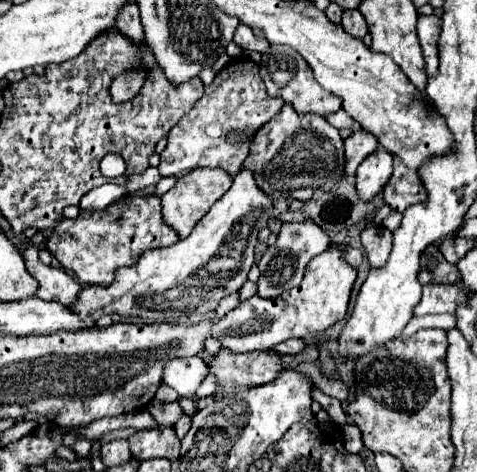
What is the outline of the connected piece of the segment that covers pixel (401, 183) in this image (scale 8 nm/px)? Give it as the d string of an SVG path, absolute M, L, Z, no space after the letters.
M393 158L393 166L395 172L391 176L391 180L387 182L387 186L383 188L385 194L385 202L397 210L397 212L405 212L409 206L423 202L427 198L425 194L425 186L421 186L421 180L417 178L417 172L409 170L401 158Z

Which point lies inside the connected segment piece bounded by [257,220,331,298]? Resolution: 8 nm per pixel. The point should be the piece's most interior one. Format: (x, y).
(282, 266)

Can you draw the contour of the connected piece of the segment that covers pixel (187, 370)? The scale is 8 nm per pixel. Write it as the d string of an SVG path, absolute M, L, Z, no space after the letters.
M201 356L193 358L175 358L165 366L165 384L175 388L179 396L199 402L197 388L207 378L209 366Z

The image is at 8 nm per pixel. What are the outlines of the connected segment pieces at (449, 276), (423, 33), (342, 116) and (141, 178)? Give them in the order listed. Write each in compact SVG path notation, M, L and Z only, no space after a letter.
M437 244L429 246L425 254L421 254L421 270L419 270L421 284L461 284L461 274L455 264L449 264Z
M431 14L431 16L419 16L417 20L417 36L421 42L421 50L423 50L423 58L425 58L425 74L431 78L433 74L437 74L437 62L439 62L439 54L437 54L437 38L441 30L441 18Z
M339 110L337 114L329 114L329 116L327 116L327 122L329 122L331 126L335 126L337 130L343 130L343 128L359 130L359 128L361 128L361 124L359 124L357 120L351 120L349 114L345 114L343 110Z
M149 168L149 170L145 170L143 174L131 176L131 184L127 186L127 190L129 190L129 192L135 192L135 190L141 190L141 188L145 188L145 186L155 186L159 180L161 180L159 170L157 170L157 168Z

